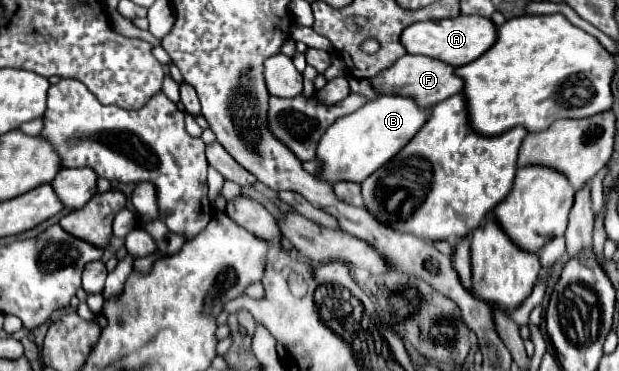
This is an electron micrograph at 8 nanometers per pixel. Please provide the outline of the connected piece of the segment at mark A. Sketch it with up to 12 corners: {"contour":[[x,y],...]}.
{"contour":[[484,16],[416,22],[402,32],[408,54],[452,66],[496,42]]}

